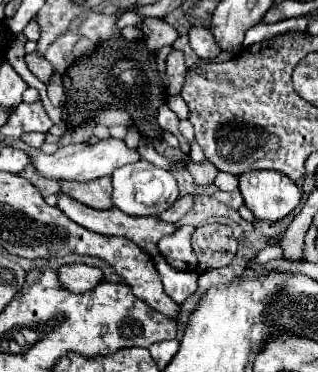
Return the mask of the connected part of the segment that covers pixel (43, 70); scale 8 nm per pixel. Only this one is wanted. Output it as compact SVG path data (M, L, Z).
M29 53L25 55L25 63L29 67L29 71L39 79L39 81L49 81L49 77L53 75L53 67L49 65L49 61L45 57L37 57L37 53Z

